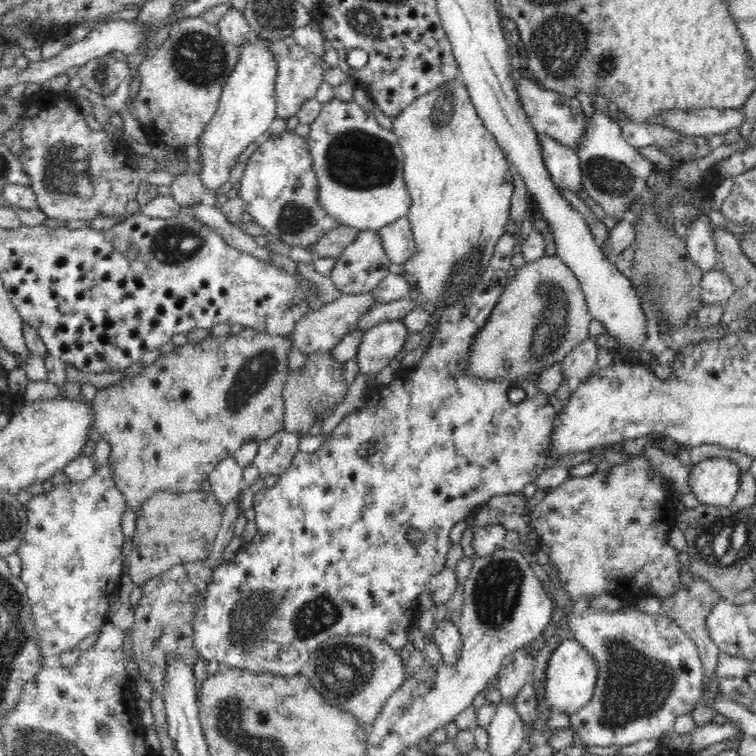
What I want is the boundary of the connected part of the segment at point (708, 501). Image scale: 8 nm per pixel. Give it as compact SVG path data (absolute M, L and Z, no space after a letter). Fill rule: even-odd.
M728 458L702 460L690 468L690 487L706 506L733 508L741 482L741 467Z

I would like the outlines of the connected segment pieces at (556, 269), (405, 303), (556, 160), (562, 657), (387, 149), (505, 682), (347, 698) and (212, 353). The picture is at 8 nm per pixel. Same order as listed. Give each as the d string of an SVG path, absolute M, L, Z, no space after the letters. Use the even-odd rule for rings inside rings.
M557 255L544 256L525 263L517 269L514 278L502 290L500 300L488 316L484 328L474 334L476 338L470 346L468 366L464 371L480 379L508 377L517 380L518 377L538 375L553 364L561 362L574 347L589 338L588 325L592 319L580 281Z
M406 296L403 299L389 303L378 303L372 306L372 310L368 310L368 312L356 322L356 326L354 326L352 331L356 329L367 331L382 321L400 321L410 310L416 308L418 302L418 299Z
M542 136L540 145L542 145L542 155L544 163L550 171L550 177L557 186L567 188L570 192L580 194L584 192L582 185L582 167L580 159L574 148L562 146L549 136Z
M560 638L553 646L545 672L545 702L550 708L571 715L592 700L598 680L598 663L594 661L594 655L574 638Z
M336 98L322 104L320 115L310 129L305 137L312 155L312 168L318 177L318 203L330 217L359 231L378 231L398 218L408 217L412 199L404 181L404 153L392 130L380 126L374 115L367 114L354 101L344 102Z
M522 648L510 653L502 662L496 688L500 691L500 698L510 701L515 698L520 689L530 680L534 672L535 657Z
M347 634L330 637L319 645L300 674L308 677L324 700L352 713L358 723L369 730L384 704L405 681L404 670L406 667L400 652L386 641Z
M242 329L237 334L228 333L215 336L210 333L205 339L197 343L186 342L175 346L170 353L161 354L149 366L145 366L139 376L126 377L119 383L98 390L90 405L94 409L94 428L106 442L111 444L111 453L108 466L113 469L114 481L119 492L126 498L127 506L138 514L146 500L159 491L168 491L176 494L198 491L204 480L209 480L210 474L221 464L222 460L234 457L234 452L244 442L264 441L284 428L284 401L282 398L285 380L292 368L288 366L288 355L293 348L293 341L288 336L269 335L254 329Z

